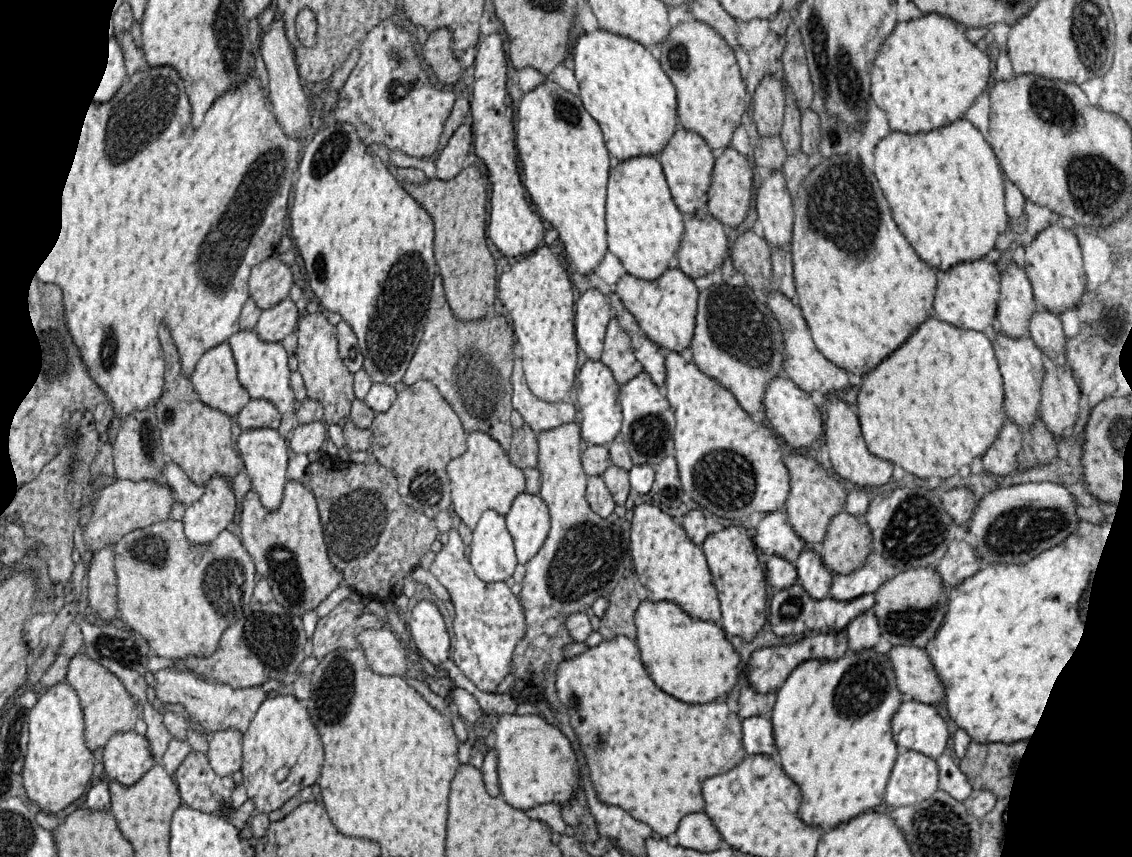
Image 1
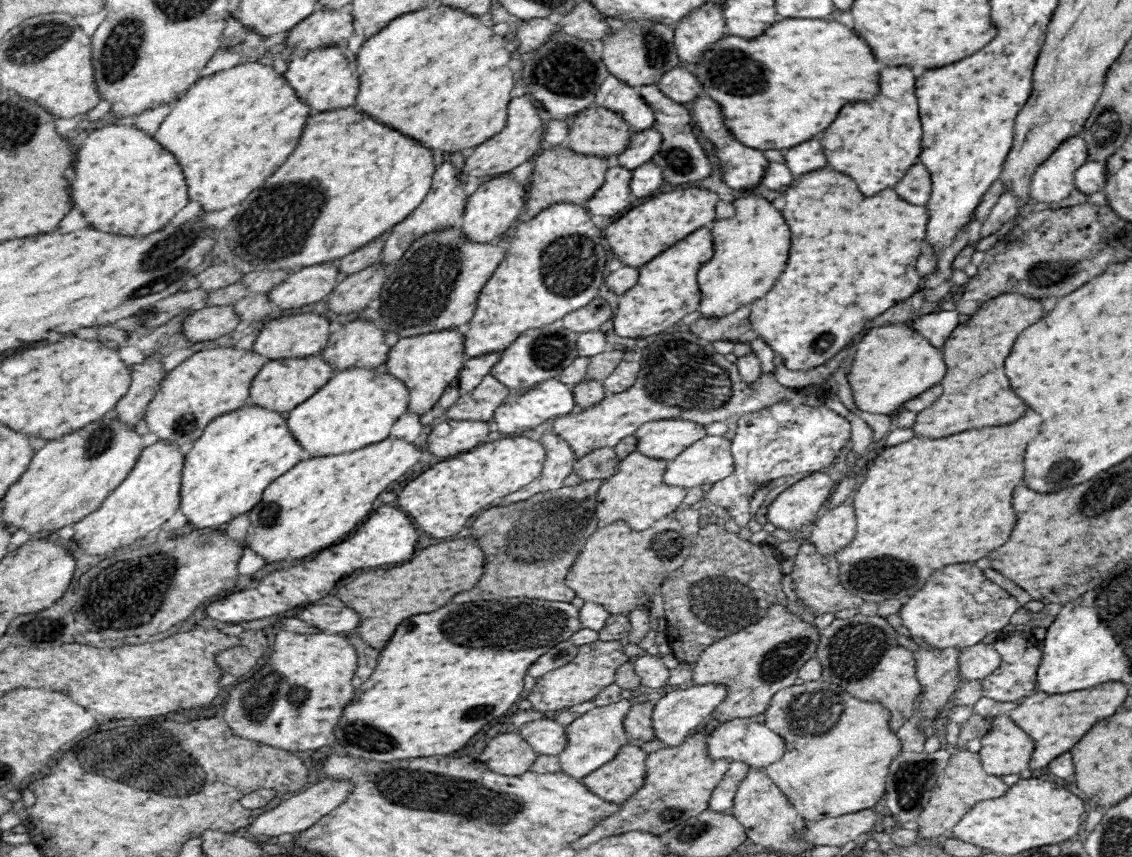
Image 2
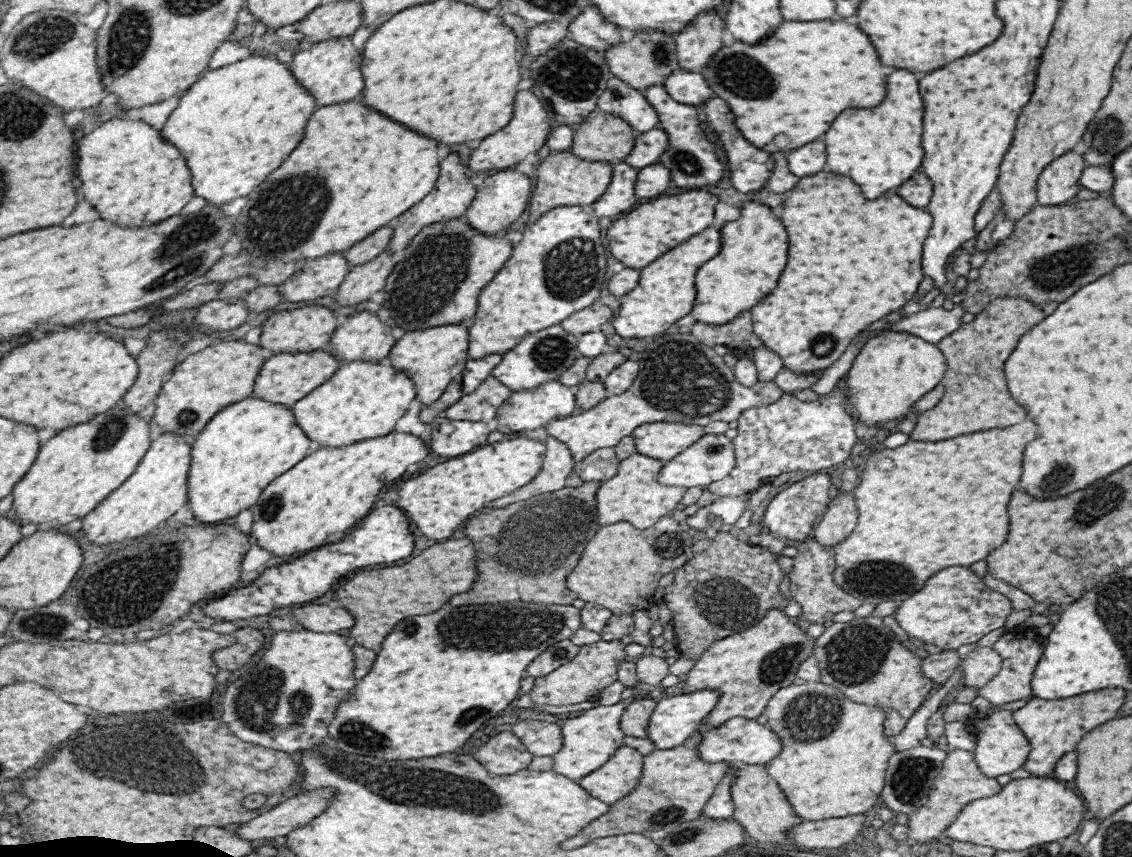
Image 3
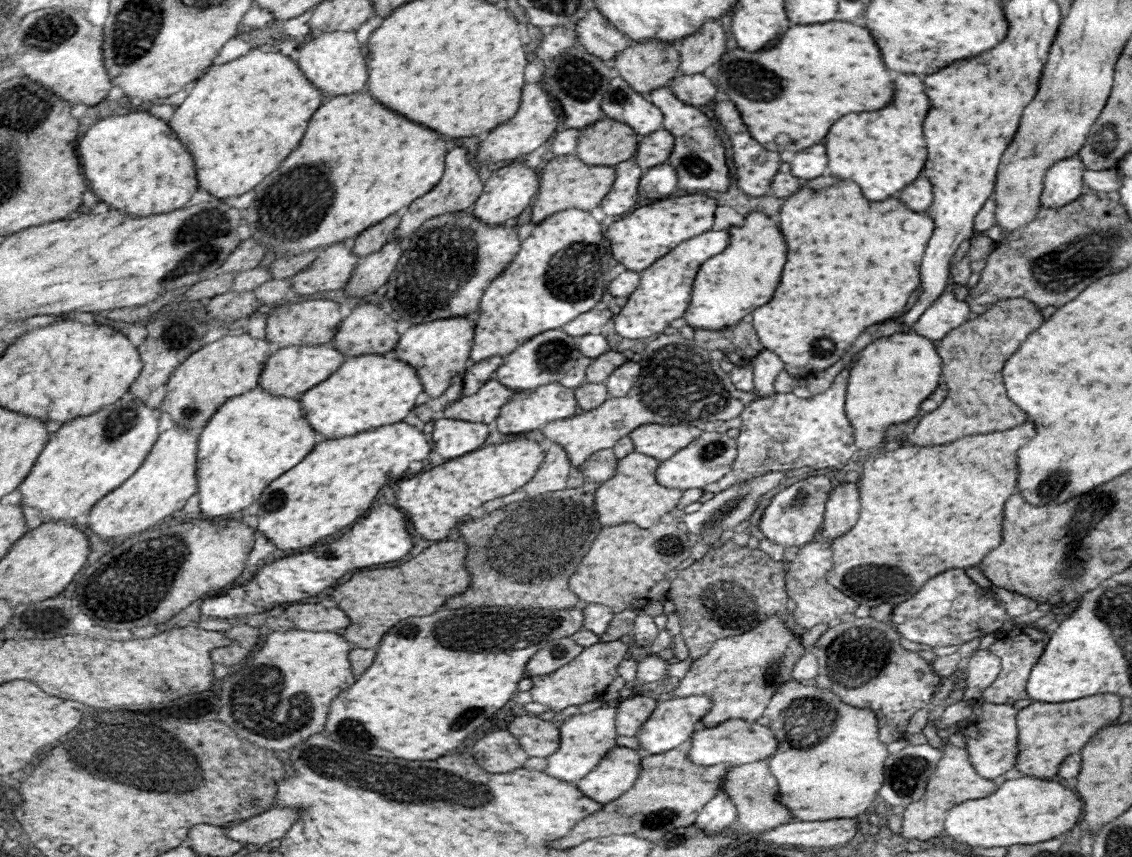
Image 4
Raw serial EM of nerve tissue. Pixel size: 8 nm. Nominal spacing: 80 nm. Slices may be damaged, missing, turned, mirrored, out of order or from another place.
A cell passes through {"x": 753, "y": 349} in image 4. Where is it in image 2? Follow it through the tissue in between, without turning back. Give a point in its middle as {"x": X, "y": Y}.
{"x": 734, "y": 328}

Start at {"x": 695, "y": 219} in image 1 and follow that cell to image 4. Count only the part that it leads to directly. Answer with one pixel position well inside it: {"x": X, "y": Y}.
{"x": 368, "y": 330}

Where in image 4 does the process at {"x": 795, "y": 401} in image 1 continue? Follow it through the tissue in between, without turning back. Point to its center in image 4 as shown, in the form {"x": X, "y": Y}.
{"x": 507, "y": 193}

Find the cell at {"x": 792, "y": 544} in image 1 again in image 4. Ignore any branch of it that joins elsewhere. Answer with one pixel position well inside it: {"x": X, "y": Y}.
{"x": 623, "y": 196}

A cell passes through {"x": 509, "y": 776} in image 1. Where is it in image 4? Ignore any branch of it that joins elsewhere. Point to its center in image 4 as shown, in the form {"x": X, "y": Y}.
{"x": 889, "y": 379}

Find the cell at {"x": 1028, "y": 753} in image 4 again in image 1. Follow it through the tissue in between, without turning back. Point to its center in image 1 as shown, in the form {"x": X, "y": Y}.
{"x": 144, "y": 811}

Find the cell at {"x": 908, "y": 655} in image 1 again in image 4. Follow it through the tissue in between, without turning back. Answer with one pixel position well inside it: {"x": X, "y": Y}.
{"x": 696, "y": 52}

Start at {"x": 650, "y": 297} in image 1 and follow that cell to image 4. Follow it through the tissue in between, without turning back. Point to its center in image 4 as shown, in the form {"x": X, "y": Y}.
{"x": 439, "y": 350}

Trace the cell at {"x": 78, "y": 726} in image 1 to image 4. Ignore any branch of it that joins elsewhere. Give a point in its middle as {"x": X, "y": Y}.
{"x": 1023, "y": 810}

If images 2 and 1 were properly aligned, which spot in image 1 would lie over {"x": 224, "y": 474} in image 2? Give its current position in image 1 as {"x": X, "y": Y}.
{"x": 624, "y": 88}

